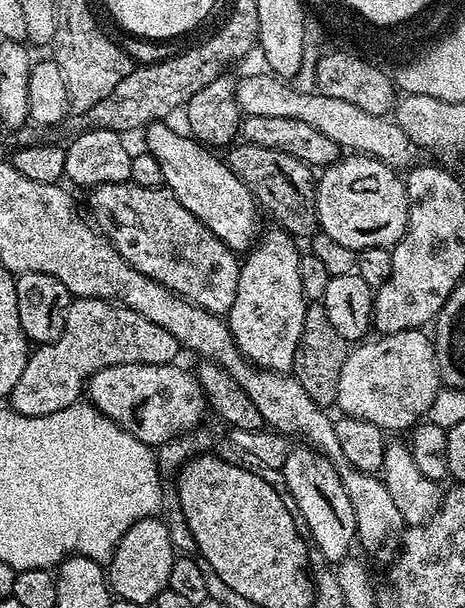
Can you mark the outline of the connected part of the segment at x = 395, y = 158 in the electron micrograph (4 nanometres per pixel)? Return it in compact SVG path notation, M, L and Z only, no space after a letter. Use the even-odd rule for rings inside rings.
M272 73L265 74L248 75L236 83L236 104L245 116L286 117L296 121L306 121L308 125L314 125L318 133L322 133L342 149L370 155L397 173L407 172L417 162L418 145L404 132L395 118L366 113L366 109L350 105L350 101L338 101L338 97L326 97L312 89L299 91L298 88L291 87L293 85L291 82Z

